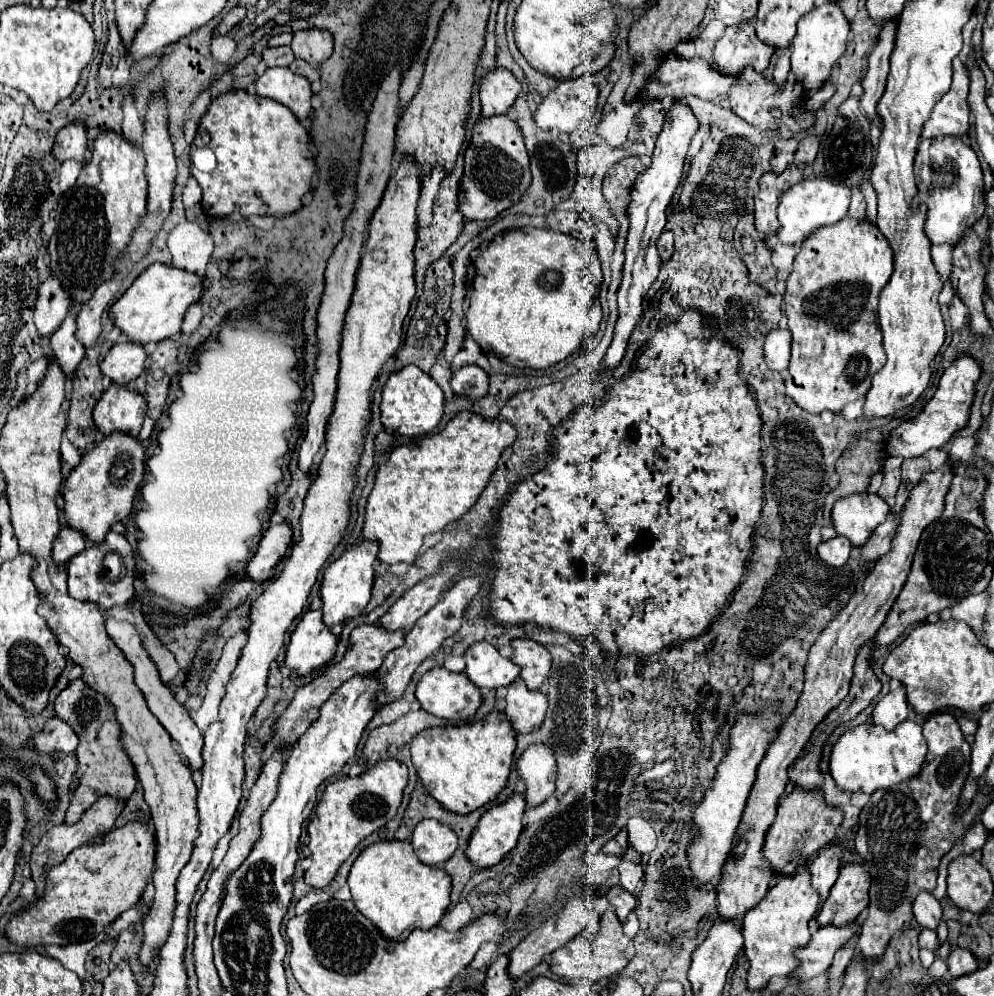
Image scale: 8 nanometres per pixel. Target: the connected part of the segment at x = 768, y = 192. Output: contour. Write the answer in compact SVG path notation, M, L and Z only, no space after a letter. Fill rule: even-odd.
M792 171L766 173L760 179L760 191L754 195L754 225L762 235L774 235L778 231L776 207L780 195L792 185Z

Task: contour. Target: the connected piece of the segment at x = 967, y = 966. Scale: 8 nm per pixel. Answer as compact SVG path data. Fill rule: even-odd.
M956 947L950 955L948 955L948 973L952 977L962 977L966 973L972 973L978 969L976 965L976 957L968 951L968 949L962 949L962 947Z

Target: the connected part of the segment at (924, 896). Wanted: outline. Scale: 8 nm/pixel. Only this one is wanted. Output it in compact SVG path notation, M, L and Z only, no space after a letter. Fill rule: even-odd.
M920 891L920 895L912 903L912 913L914 913L914 919L920 927L936 929L940 917L942 917L942 907L932 893Z

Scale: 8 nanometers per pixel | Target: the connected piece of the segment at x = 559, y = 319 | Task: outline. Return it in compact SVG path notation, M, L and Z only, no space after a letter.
M520 227L496 235L474 265L476 275L472 279L470 305L466 311L466 329L484 353L494 353L514 367L542 369L572 355L580 347L586 333L598 331L602 319L602 307L598 299L602 269L596 243L592 239L580 241L572 235L552 229Z

